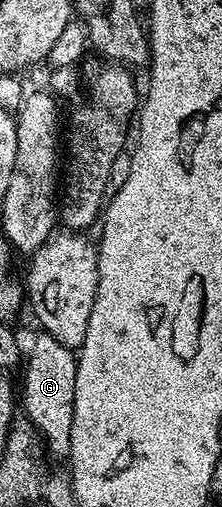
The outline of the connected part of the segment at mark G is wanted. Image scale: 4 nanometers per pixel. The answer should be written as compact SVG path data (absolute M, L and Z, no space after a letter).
M39 333L31 343L31 352L26 352L23 371L23 391L21 387L21 411L28 423L39 432L43 446L48 452L66 456L71 450L71 426L73 425L73 405L75 404L75 382L77 381L77 355L72 348L61 345L53 336Z

